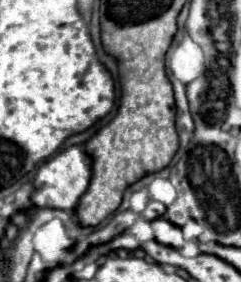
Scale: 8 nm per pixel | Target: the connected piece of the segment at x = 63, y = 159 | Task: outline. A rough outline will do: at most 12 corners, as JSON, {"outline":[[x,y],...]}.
{"outline":[[71,145],[35,177],[33,203],[73,209],[91,179],[91,157]]}

